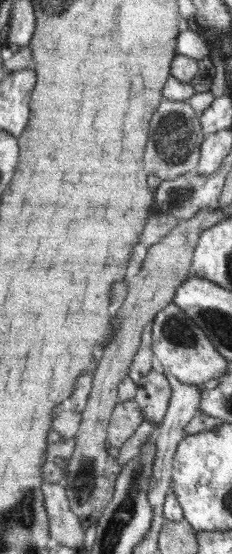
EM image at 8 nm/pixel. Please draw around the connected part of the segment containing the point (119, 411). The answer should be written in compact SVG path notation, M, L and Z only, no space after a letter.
M134 399L119 402L114 406L108 427L108 445L120 448L142 424L142 408Z

